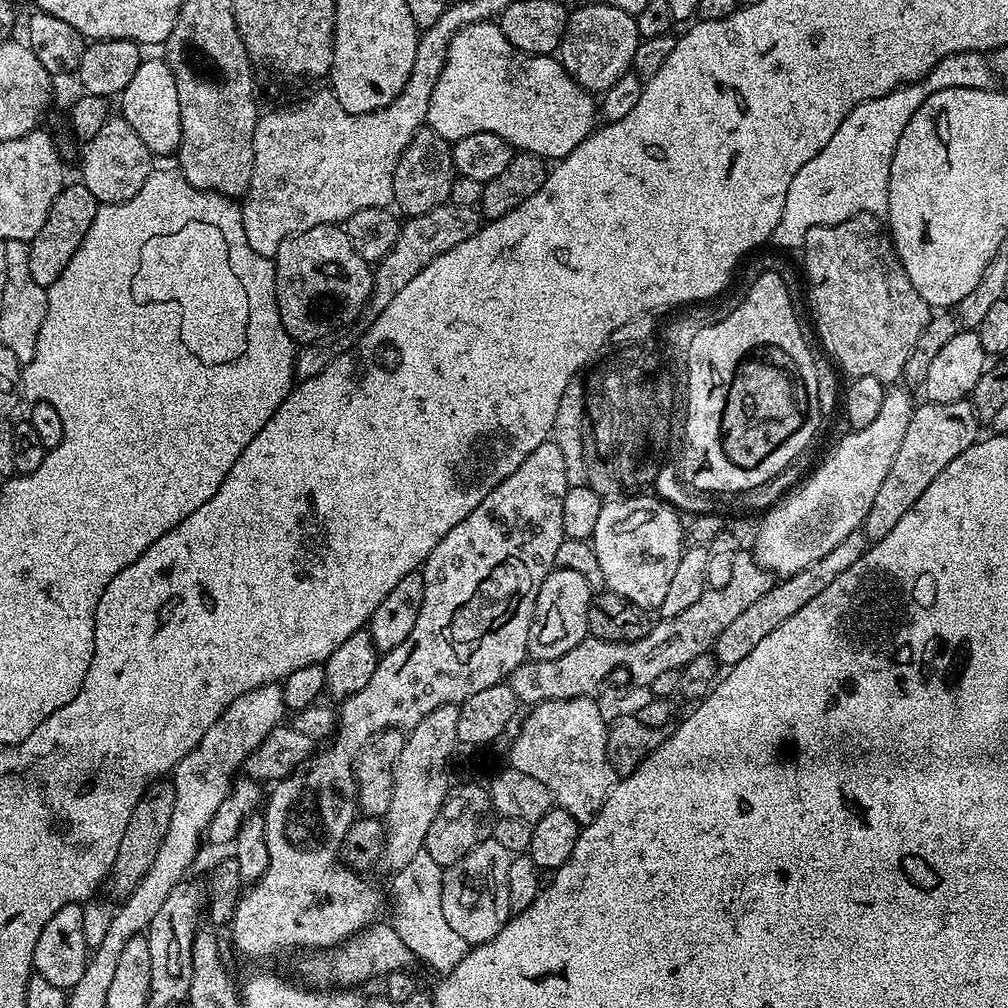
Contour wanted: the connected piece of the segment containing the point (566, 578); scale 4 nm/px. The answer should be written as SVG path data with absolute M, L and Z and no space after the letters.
M553 568L538 590L528 635L529 657L535 661L562 658L562 654L574 650L574 646L578 646L578 642L589 635L588 611L593 595L594 590L586 582L586 578L582 578L582 574L575 570Z

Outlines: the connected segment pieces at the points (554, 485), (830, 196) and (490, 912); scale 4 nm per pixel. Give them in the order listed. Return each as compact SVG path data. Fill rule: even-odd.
M549 438L510 474L510 478L490 490L492 516L562 516L562 498L566 498L568 489L562 450Z
M959 52L950 54L938 62L928 71L922 80L915 80L912 84L902 84L890 94L882 94L882 98L863 100L834 130L834 138L794 174L794 182L790 182L790 190L786 190L786 206L782 206L782 218L778 218L778 226L772 231L771 243L780 248L803 249L804 239L811 228L818 226L834 226L838 222L846 222L846 218L854 218L865 212L871 216L883 217L888 210L888 199L890 198L890 162L894 158L894 150L898 146L898 138L902 138L902 130L906 130L906 122L926 102L930 94L947 88L956 89L984 89L993 85L994 73L987 57L978 52Z
M491 839L470 850L466 858L443 869L442 906L446 921L470 946L490 942L490 938L494 938L494 934L508 924L512 912L509 881L512 858L513 853Z

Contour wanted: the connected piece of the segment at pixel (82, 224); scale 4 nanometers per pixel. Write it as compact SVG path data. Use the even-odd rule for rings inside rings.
M83 182L65 183L58 198L54 198L54 206L50 206L50 214L46 214L46 222L42 222L42 230L38 230L38 234L28 245L30 274L34 277L34 282L38 282L38 286L49 288L58 274L62 274L62 270L70 266L70 258L74 258L78 246L82 246L90 230L90 222L94 222L97 207L94 194L86 190Z

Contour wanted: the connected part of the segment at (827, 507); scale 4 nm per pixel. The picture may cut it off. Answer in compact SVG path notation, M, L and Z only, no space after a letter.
M904 386L889 387L882 398L878 418L865 428L845 431L832 453L809 471L803 483L759 517L756 545L751 545L750 551L756 563L773 577L793 576L798 570L806 570L806 566L814 566L818 558L830 554L850 534L861 531L912 417L914 399L907 391L911 392Z

